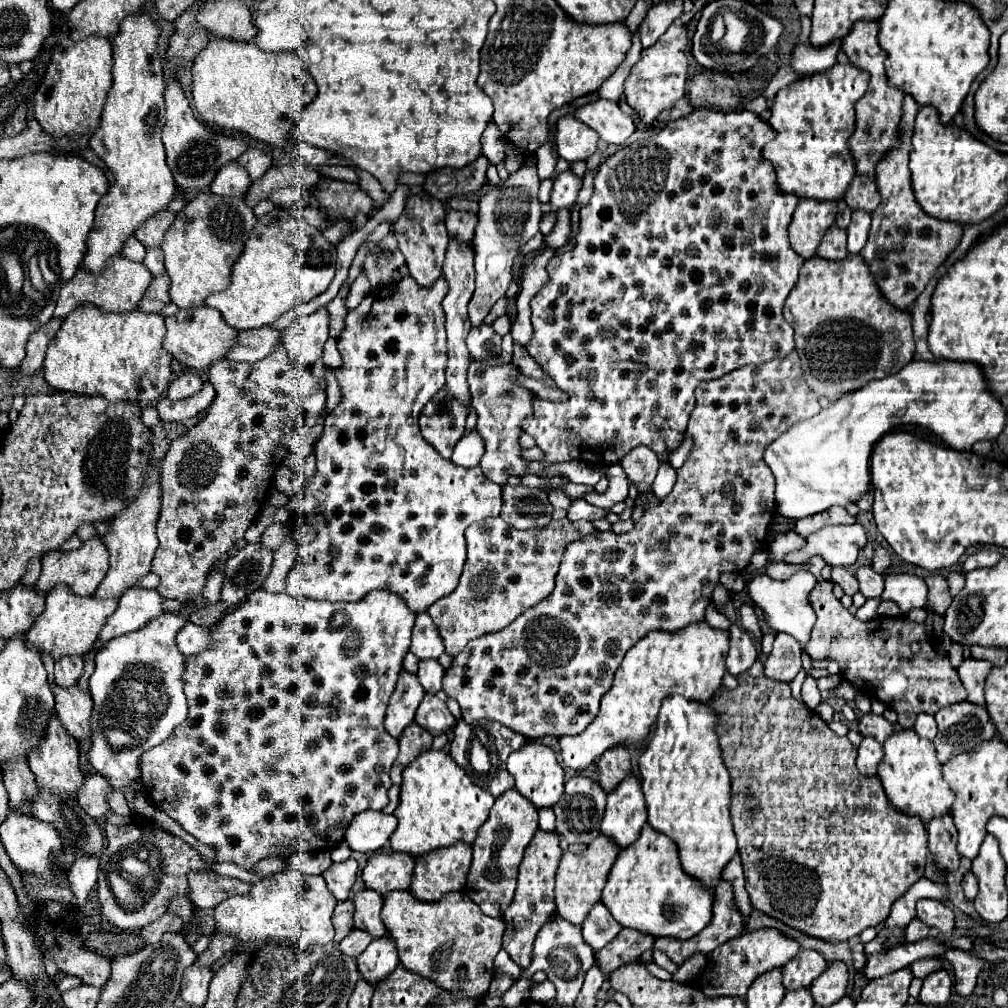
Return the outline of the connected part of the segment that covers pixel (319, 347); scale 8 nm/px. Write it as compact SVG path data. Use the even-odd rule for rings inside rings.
M321 306L317 312L295 320L283 332L283 344L289 358L301 366L311 366L323 352L323 344L329 338L329 312L327 306Z

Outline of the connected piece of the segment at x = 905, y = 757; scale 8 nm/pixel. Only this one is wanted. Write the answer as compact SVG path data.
M903 728L903 730L895 730L883 742L883 752L885 756L877 768L877 776L883 782L889 802L897 810L903 810L907 814L913 812L921 816L925 822L929 822L929 818L941 816L951 810L955 796L941 774L941 764L937 760L931 740L921 740L911 728Z

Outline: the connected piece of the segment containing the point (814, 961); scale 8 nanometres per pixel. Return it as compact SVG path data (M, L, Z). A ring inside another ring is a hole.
M799 950L783 968L783 984L787 990L811 986L811 982L827 968L827 960L819 950Z

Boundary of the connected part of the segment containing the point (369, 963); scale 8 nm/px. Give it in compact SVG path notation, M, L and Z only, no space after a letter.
M381 936L377 940L373 940L365 952L361 952L361 956L357 956L357 968L363 974L365 980L369 980L371 984L383 980L389 972L393 972L393 968L399 964L399 956L397 956L397 948L393 944L393 940L389 940L389 936Z

